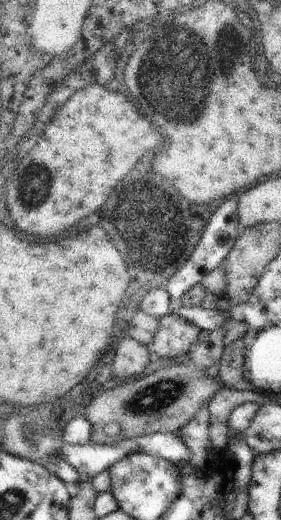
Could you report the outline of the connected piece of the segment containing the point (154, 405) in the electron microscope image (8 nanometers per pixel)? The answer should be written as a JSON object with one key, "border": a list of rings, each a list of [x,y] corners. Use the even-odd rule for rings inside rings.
{"border":[[[177,364],[155,370],[153,374],[133,382],[127,380],[127,384],[121,384],[93,398],[93,402],[85,408],[83,416],[89,420],[93,428],[89,442],[107,446],[113,442],[151,436],[157,432],[179,434],[179,430],[195,416],[195,412],[209,404],[215,392],[223,388],[225,386],[219,378],[205,376],[193,364]]]}

